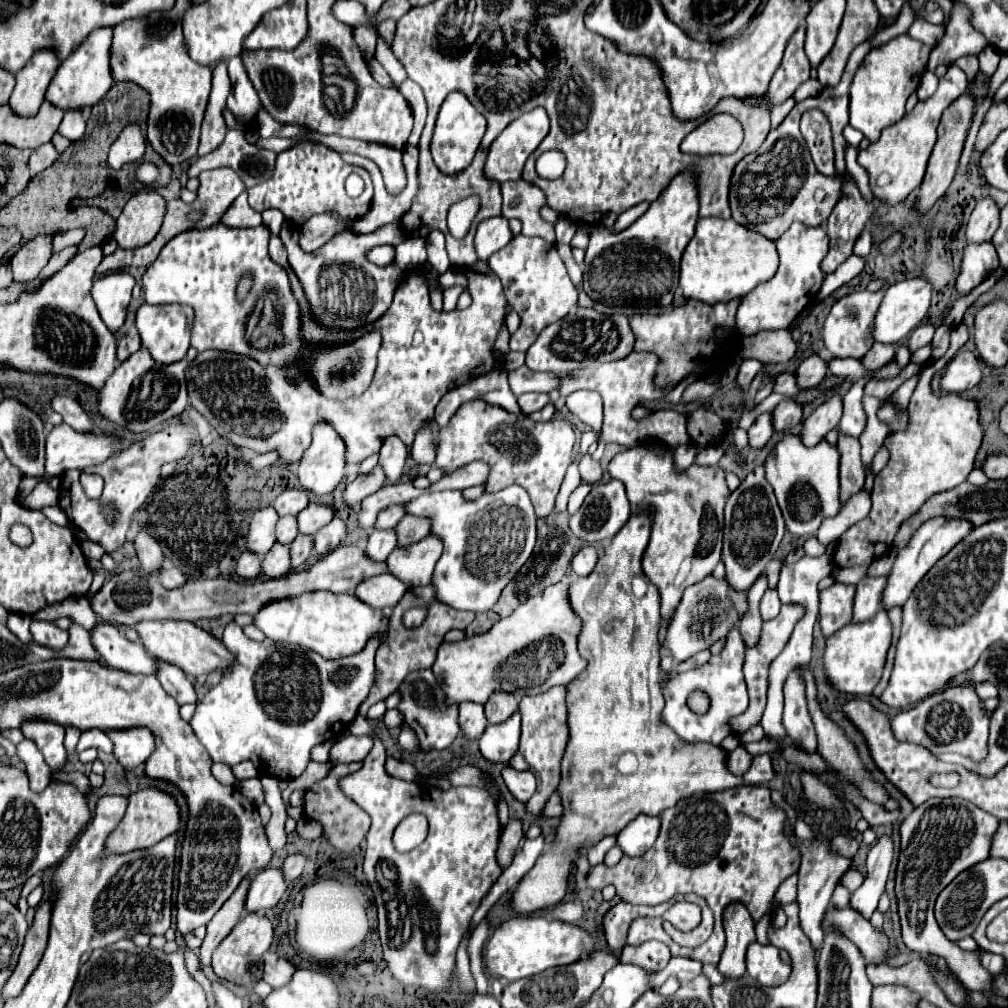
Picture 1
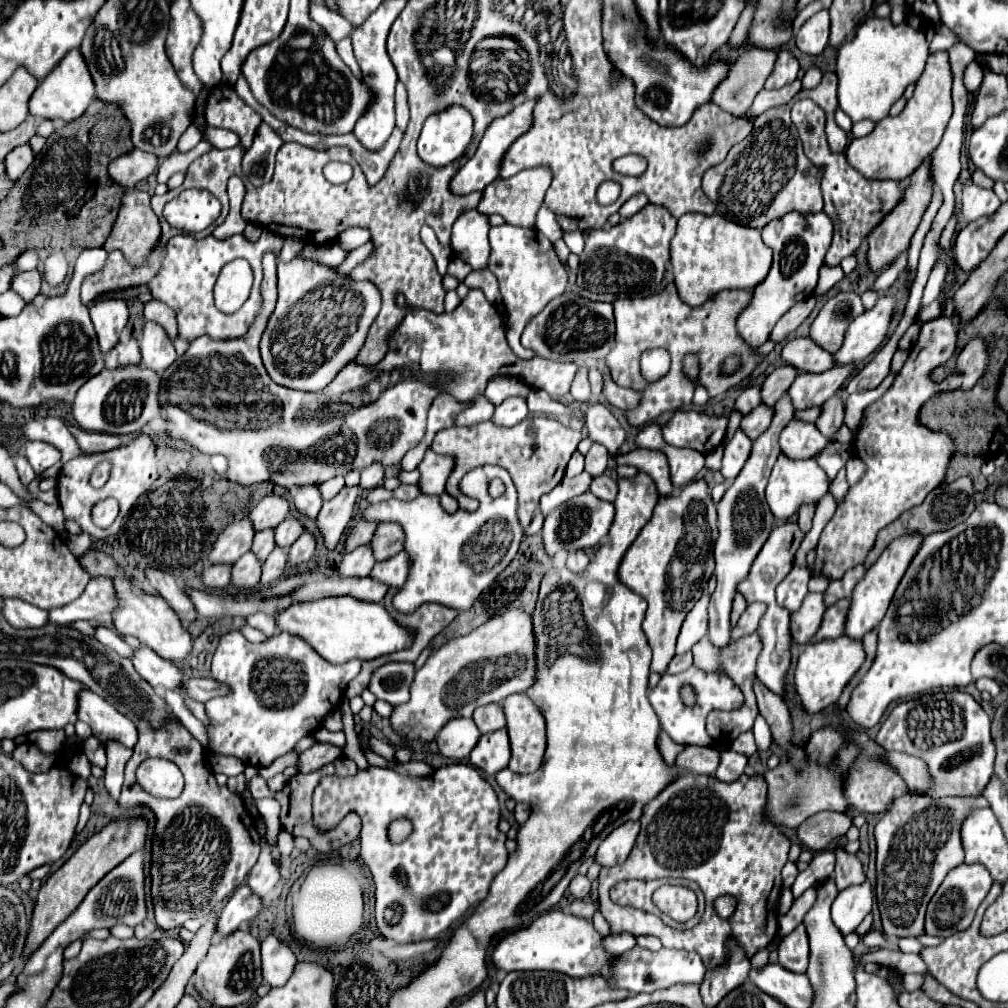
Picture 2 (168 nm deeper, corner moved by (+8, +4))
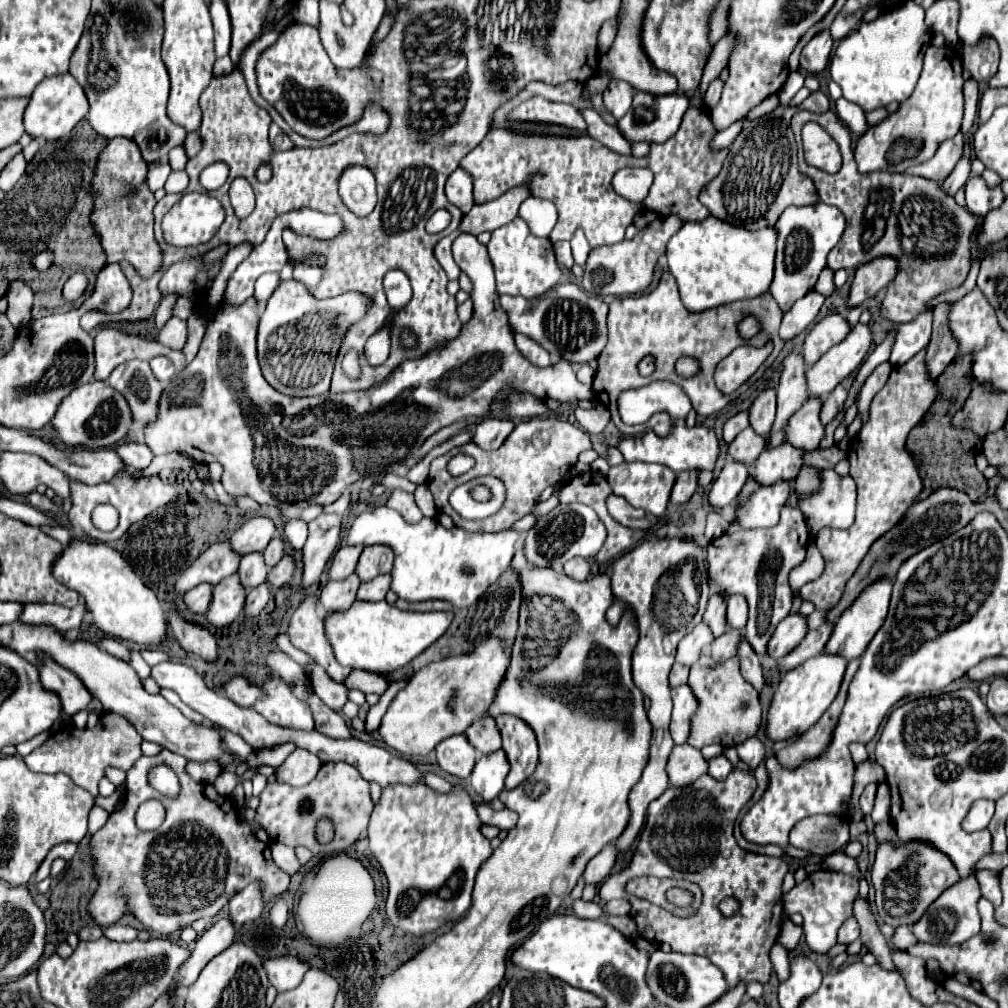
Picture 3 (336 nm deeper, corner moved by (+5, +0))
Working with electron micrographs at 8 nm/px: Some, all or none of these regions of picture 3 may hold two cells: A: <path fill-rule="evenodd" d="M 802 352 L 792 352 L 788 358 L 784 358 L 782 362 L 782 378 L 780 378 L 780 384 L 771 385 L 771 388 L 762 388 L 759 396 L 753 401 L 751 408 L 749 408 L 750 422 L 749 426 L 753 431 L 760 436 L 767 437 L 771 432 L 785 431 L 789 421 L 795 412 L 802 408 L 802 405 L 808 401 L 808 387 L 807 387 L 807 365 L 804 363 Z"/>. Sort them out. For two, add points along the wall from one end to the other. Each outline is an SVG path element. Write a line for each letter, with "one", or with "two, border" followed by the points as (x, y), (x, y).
A: two, border (775, 386), (776, 412), (770, 428), (771, 431)

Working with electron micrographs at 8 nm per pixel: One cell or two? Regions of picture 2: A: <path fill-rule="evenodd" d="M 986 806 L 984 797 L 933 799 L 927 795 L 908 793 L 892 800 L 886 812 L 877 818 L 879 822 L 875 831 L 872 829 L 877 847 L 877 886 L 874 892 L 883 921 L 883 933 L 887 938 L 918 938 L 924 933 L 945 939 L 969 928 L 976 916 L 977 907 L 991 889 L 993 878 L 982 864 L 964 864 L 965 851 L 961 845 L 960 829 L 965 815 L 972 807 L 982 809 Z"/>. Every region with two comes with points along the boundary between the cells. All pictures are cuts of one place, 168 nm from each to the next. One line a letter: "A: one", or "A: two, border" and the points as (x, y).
A: two, border (963, 863), (955, 866), (947, 874), (928, 901), (923, 918), (924, 932)

